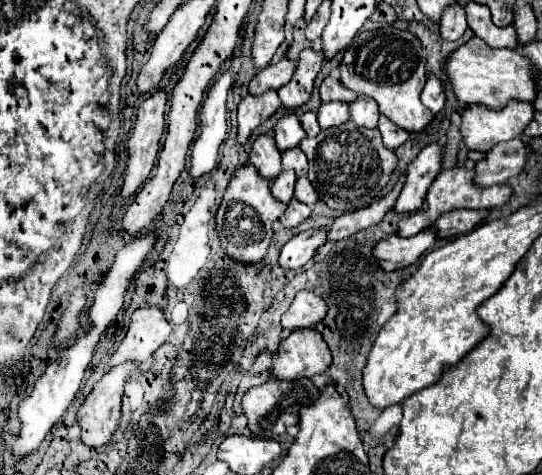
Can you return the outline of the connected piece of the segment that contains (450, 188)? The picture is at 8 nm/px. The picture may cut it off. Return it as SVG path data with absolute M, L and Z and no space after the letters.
M450 168L438 174L436 182L430 186L428 194L426 194L426 202L424 208L418 210L416 214L412 214L410 218L404 218L400 222L400 236L414 236L420 230L424 230L426 226L432 226L442 214L450 212L450 210L458 210L458 208L468 208L468 210L480 210L480 208L496 208L496 206L504 206L508 204L508 200L512 198L512 188L508 184L502 186L490 186L490 188L482 188L474 182L474 170L466 170L466 168Z

